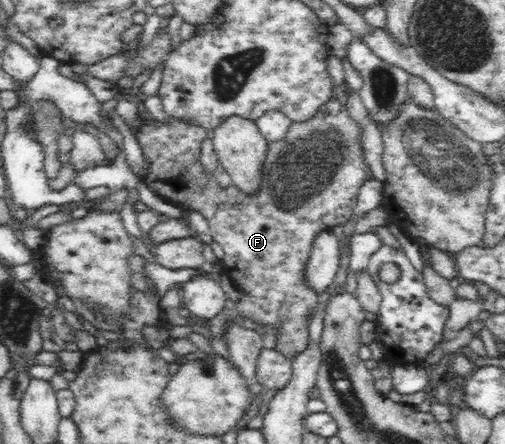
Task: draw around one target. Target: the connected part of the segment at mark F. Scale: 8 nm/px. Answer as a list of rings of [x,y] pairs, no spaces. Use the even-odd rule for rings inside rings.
[[[330,97],[329,101],[325,103],[326,106],[322,106],[322,110],[318,112],[318,116],[314,116],[314,118],[310,118],[310,120],[306,120],[306,122],[291,122],[292,126],[290,126],[279,141],[268,142],[266,158],[261,174],[261,176],[264,177],[261,178],[262,185],[260,185],[255,195],[243,193],[238,187],[233,186],[233,184],[226,188],[220,187],[215,179],[215,175],[208,173],[208,171],[204,169],[199,154],[203,140],[206,139],[206,129],[195,126],[190,122],[176,121],[174,119],[170,119],[170,124],[161,124],[155,121],[152,126],[147,126],[147,124],[140,123],[136,128],[132,129],[134,138],[136,138],[136,142],[138,142],[146,157],[145,171],[142,178],[144,184],[146,184],[156,196],[166,199],[183,210],[196,210],[196,212],[200,212],[200,214],[208,220],[208,228],[210,234],[213,236],[213,240],[218,242],[224,251],[222,266],[224,268],[230,268],[230,272],[232,272],[230,278],[232,278],[232,282],[236,284],[238,291],[242,293],[242,299],[237,303],[236,311],[234,311],[233,314],[236,317],[245,316],[246,318],[251,318],[258,325],[268,324],[276,326],[278,336],[275,349],[278,350],[279,353],[284,354],[284,357],[288,358],[290,362],[295,357],[295,354],[303,351],[309,343],[308,325],[313,316],[313,310],[317,307],[318,292],[314,292],[307,286],[304,274],[305,264],[310,259],[314,238],[316,238],[320,232],[332,231],[334,226],[341,226],[342,224],[346,224],[348,220],[352,220],[354,207],[356,202],[358,202],[359,187],[362,186],[362,183],[366,182],[368,178],[371,178],[369,170],[367,170],[366,161],[363,160],[362,144],[360,142],[360,125],[349,116],[345,106],[342,106],[340,100],[336,99],[336,97]],[[308,312],[312,313],[312,316],[309,318],[306,316]]]

